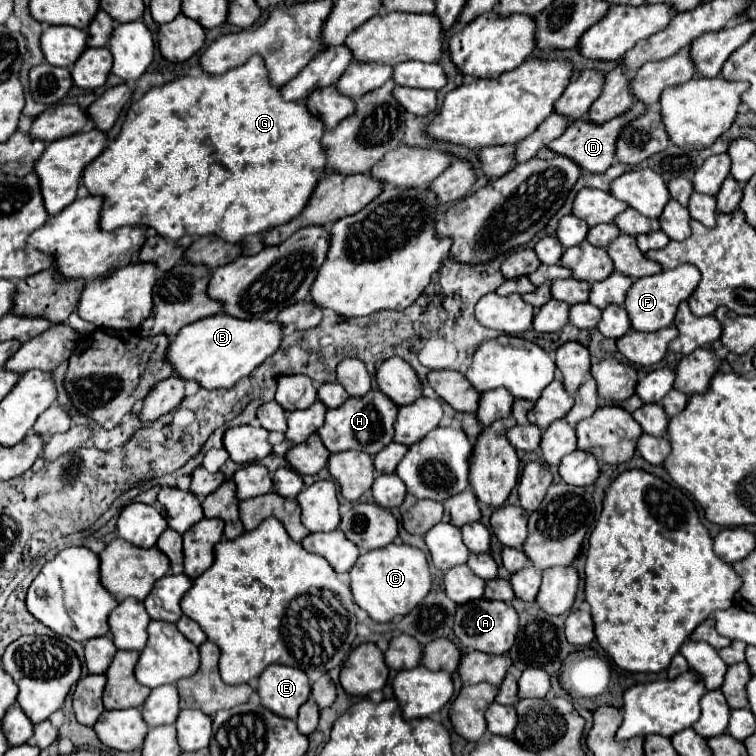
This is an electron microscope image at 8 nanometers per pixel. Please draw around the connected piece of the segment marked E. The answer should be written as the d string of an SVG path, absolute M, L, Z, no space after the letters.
M269 664L259 676L257 694L267 710L295 720L299 706L309 698L309 680L299 668Z

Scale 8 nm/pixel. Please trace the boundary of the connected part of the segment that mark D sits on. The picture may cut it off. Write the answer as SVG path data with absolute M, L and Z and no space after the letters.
M635 102L631 110L627 110L621 116L615 116L613 120L609 120L607 124L601 124L601 126L593 124L591 120L575 120L567 126L567 132L563 132L563 136L559 136L559 140L555 140L555 144L549 144L549 146L551 146L551 150L575 160L587 172L603 172L615 160L615 146L617 146L617 140L619 140L623 126L627 126L627 122L643 116L645 112L647 112L647 104Z

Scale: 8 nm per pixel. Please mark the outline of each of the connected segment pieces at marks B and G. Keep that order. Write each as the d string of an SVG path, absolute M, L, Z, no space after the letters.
M215 314L187 324L171 342L167 360L185 380L197 380L207 390L231 388L237 380L251 374L261 362L281 346L283 326L267 320L237 320L229 314Z
M251 56L247 64L237 66L227 70L221 76L215 74L201 74L197 78L193 76L183 76L173 82L167 82L163 86L151 88L141 100L133 102L127 110L123 128L119 136L109 144L109 148L95 158L83 172L83 184L89 188L93 196L103 196L103 210L101 210L101 228L103 230L113 230L119 226L135 226L135 224L145 224L155 228L163 238L169 240L179 240L181 236L207 236L215 234L221 236L227 242L241 242L243 238L257 234L257 232L267 232L269 228L275 228L279 224L285 224L287 220L293 220L299 216L299 212L307 206L307 200L311 200L311 192L315 192L315 184L319 182L319 176L325 172L327 166L327 148L323 148L321 138L325 132L325 124L315 118L305 102L293 100L287 102L281 96L281 90L271 84L265 62L261 56Z

